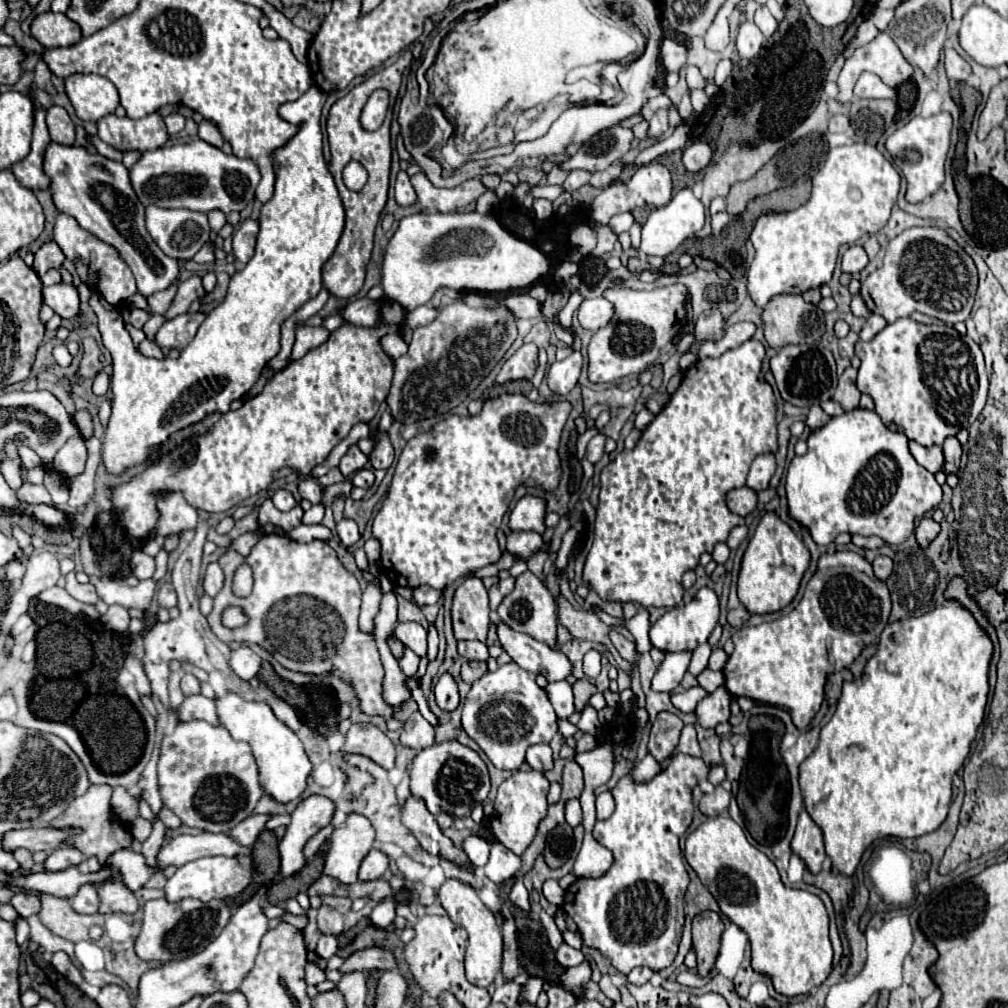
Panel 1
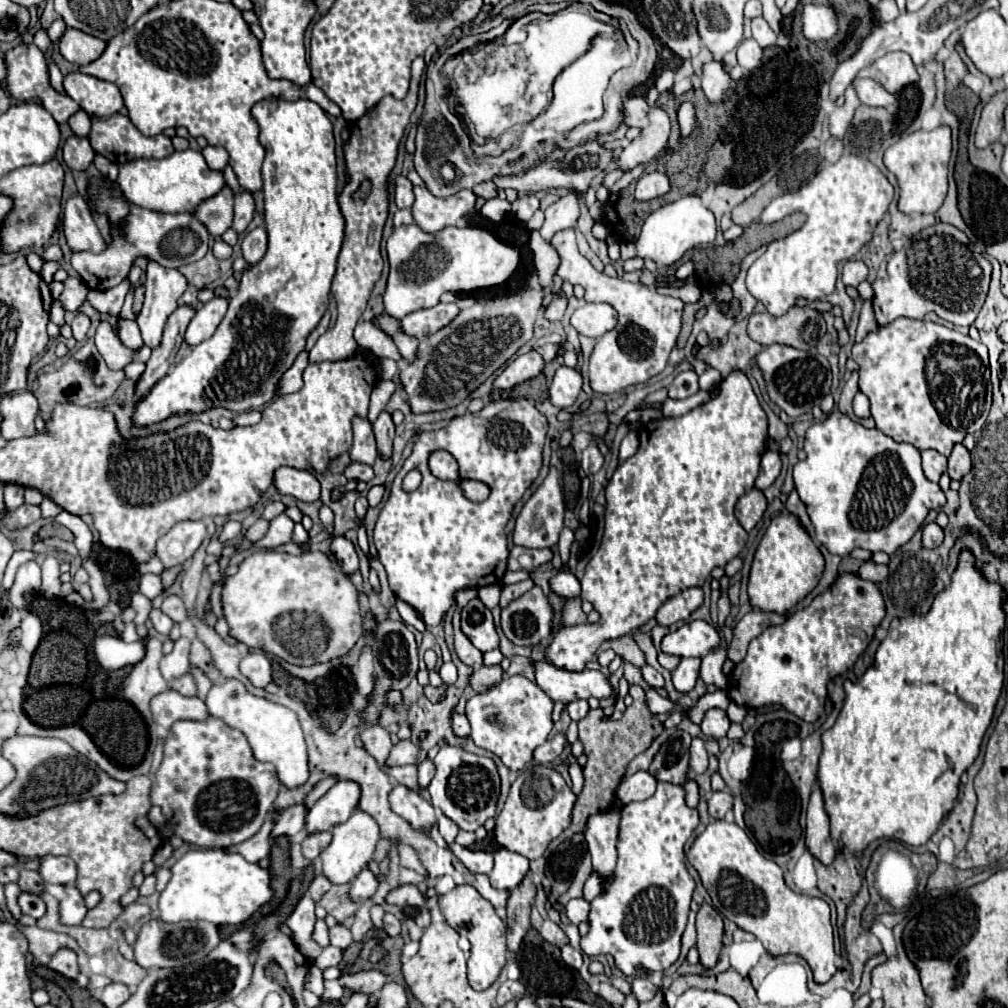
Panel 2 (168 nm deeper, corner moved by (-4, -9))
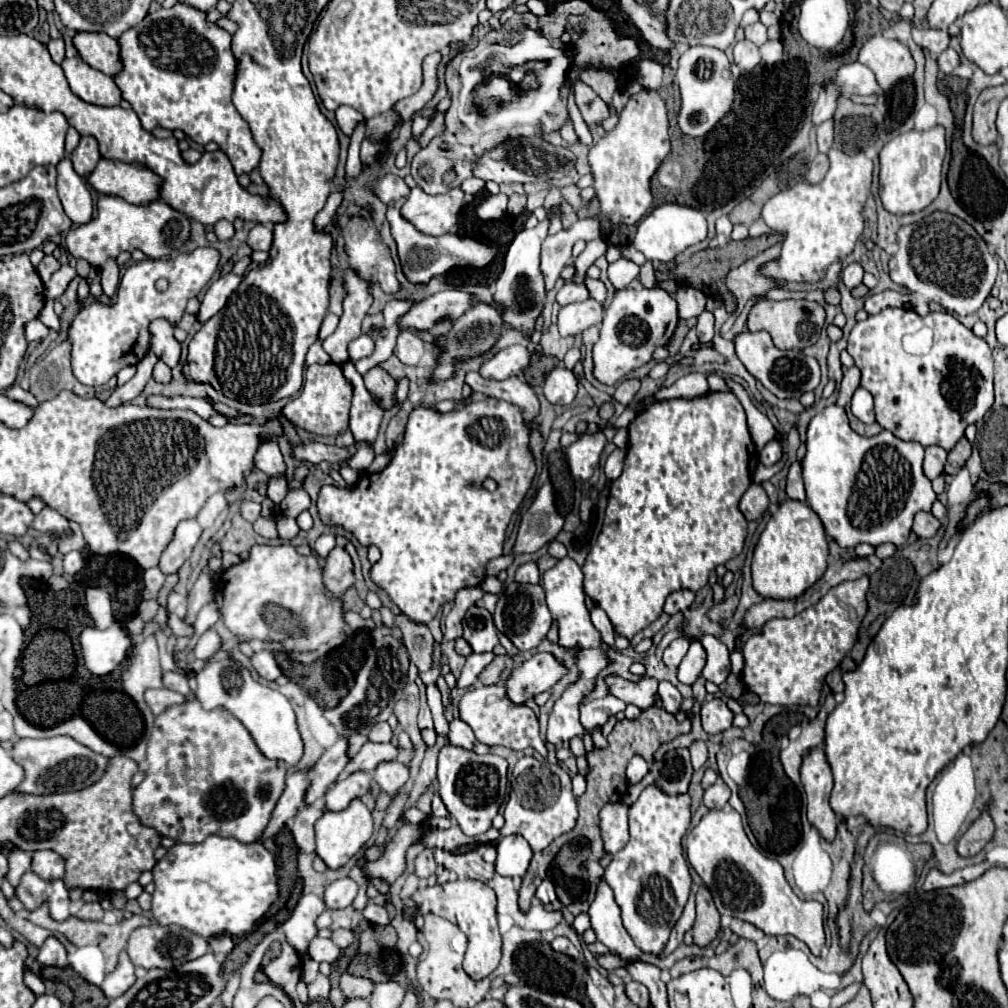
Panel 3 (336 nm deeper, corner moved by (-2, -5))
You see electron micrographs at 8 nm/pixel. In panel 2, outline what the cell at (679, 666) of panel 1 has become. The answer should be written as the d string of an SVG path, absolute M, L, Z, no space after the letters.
M689 657L689 659L681 659L679 667L671 673L673 675L673 685L677 691L687 693L695 687L695 681L699 677L699 667L701 667L701 659Z

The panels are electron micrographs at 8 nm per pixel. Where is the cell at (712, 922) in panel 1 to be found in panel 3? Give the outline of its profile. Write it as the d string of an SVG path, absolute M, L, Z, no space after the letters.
M699 887L695 901L697 901L697 921L691 929L693 939L697 947L709 947L721 929L719 911L715 909L713 899L705 887Z

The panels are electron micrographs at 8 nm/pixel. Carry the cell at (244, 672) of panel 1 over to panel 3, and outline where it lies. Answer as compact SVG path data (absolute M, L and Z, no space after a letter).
M259 651L259 653L255 653L251 657L251 665L267 681L275 681L281 675L281 669L277 667L271 651Z

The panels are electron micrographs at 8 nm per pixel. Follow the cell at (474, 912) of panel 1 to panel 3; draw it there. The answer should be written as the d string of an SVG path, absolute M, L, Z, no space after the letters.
M451 881L445 885L434 885L418 889L412 899L421 907L422 914L435 913L443 919L449 919L455 923L467 937L469 937L469 947L465 953L463 969L465 973L479 981L485 979L495 971L501 959L501 933L497 927L497 915L495 915L495 893L491 887L487 887L481 881Z

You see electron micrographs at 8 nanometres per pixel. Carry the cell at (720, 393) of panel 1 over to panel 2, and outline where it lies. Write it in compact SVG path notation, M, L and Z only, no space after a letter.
M733 371L729 377L725 377L719 387L717 387L717 397L693 411L689 411L687 415L681 415L681 417L669 417L669 419L653 419L649 423L643 423L639 429L637 429L637 435L639 435L639 449L637 453L627 459L623 465L617 467L617 471L613 473L605 493L607 493L607 507L605 507L605 533L603 533L603 541L601 541L601 547L599 551L595 553L595 557L587 563L587 569L585 569L585 575L581 579L581 599L589 601L595 611L599 611L601 619L595 623L595 625L575 625L575 627L567 627L567 629L561 629L559 633L553 635L553 641L551 645L547 647L545 651L545 661L549 661L551 665L559 667L559 669L567 669L567 671L583 671L583 667L593 659L593 655L597 653L599 645L609 641L609 639L619 639L623 635L629 635L631 631L643 627L649 619L655 617L657 609L673 595L677 595L679 591L687 589L687 587L701 587L705 583L705 579L709 577L709 573L715 569L715 567L725 567L731 559L735 559L741 549L745 547L747 543L747 533L745 529L739 525L733 509L735 509L735 503L741 495L745 495L747 491L753 489L753 483L757 479L757 473L759 473L759 461L761 461L761 455L765 451L765 439L767 439L767 417L765 417L765 411L761 409L755 393L753 393L753 387L747 379L747 375L739 373L739 371Z

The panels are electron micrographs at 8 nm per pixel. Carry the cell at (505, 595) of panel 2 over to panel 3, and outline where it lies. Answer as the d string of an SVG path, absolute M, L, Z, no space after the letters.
M525 563L515 573L515 583L539 583L539 571L535 563Z

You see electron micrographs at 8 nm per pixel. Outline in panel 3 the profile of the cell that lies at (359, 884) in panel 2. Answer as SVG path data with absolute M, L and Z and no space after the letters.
M351 877L339 879L339 881L335 881L335 883L331 883L327 887L325 905L329 909L345 909L345 907L349 907L353 903L357 893L359 893L359 885Z

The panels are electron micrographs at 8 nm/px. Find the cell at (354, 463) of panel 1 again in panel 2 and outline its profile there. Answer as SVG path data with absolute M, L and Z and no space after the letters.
M355 417L353 419L353 447L349 451L353 461L373 465L377 459L377 447L375 447L375 435L371 431L371 421L367 417Z

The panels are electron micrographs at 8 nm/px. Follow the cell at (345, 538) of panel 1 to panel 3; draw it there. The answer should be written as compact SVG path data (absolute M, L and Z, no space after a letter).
M343 547L331 549L331 553L327 557L327 565L323 569L323 579L325 579L327 589L335 597L343 597L345 589L355 583L353 561L351 561L349 553Z

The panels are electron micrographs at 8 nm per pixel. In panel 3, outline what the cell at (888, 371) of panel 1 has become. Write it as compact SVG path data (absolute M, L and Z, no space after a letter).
M887 307L877 315L859 321L849 335L847 351L861 371L861 387L875 399L877 423L903 441L917 441L923 447L939 445L951 451L963 437L965 427L983 419L993 405L993 359L985 339L973 335L949 313L929 313L925 317L913 311Z

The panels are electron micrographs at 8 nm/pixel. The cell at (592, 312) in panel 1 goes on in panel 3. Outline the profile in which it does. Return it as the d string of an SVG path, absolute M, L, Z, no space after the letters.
M589 297L587 301L561 307L557 325L559 325L559 333L567 337L567 335L579 335L585 329L599 325L601 321L603 321L603 305Z

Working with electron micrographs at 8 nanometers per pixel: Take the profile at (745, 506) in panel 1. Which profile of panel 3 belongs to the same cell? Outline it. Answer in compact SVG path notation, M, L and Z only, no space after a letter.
M751 483L749 489L745 491L745 495L739 501L739 509L741 509L741 513L745 515L747 521L759 519L765 513L767 505L769 505L769 497L767 497L761 483Z

